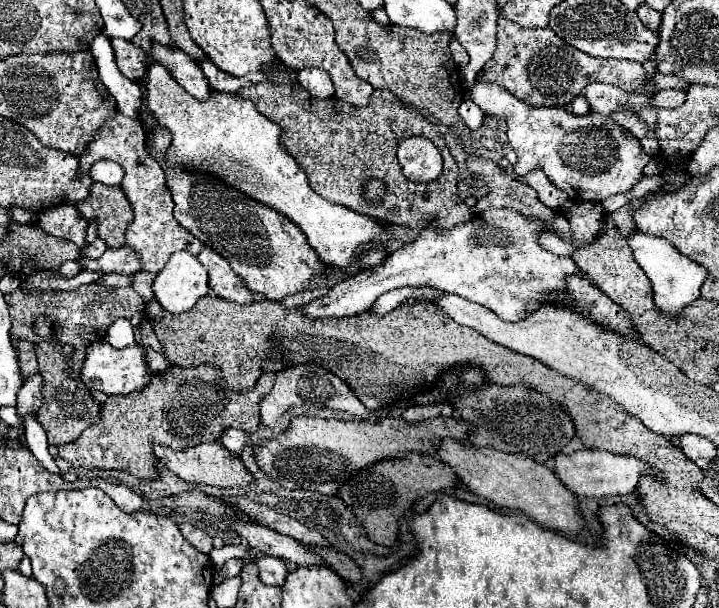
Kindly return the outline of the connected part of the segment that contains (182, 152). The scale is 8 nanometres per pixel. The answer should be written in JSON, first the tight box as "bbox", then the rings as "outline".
{"bbox":[144,65,386,273],"outline":[[[152,65],[148,69],[144,87],[146,111],[150,111],[154,121],[172,135],[172,143],[164,153],[164,163],[170,169],[180,167],[188,173],[210,173],[222,183],[246,193],[250,199],[288,217],[302,229],[318,257],[326,265],[338,267],[342,273],[350,273],[348,267],[358,249],[380,243],[386,237],[386,227],[378,221],[330,203],[310,187],[306,171],[280,141],[282,129],[258,113],[252,101],[220,91],[212,91],[212,97],[206,101],[194,101],[174,83],[162,65]]]}

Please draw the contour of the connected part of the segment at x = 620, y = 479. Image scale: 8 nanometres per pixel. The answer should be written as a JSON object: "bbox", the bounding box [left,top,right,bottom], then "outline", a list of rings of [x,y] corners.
{"bbox":[556,451,660,499],"outline":[[[584,451],[584,453],[574,453],[574,455],[564,455],[566,459],[558,459],[556,463],[556,473],[558,479],[570,489],[572,493],[586,497],[586,499],[602,499],[602,497],[616,497],[616,495],[628,495],[636,489],[640,475],[648,473],[660,479],[656,469],[650,469],[648,465],[642,465],[642,461],[626,455],[616,455],[610,451]]]}

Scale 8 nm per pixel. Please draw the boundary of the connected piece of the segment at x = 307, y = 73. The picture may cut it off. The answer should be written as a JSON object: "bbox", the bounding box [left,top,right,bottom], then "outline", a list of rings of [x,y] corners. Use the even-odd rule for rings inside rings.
{"bbox":[298,69,334,99],"outline":[[[302,69],[302,71],[298,71],[298,81],[312,97],[328,99],[334,95],[332,81],[330,81],[328,73],[322,69]]]}

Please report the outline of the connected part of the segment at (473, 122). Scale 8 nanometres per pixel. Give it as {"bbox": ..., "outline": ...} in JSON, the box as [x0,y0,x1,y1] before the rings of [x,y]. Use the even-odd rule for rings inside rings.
{"bbox":[458,99,484,129],"outline":[[[471,99],[462,101],[458,113],[470,129],[478,129],[484,123],[484,113]]]}

